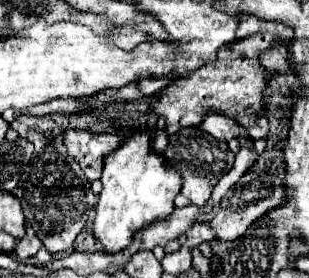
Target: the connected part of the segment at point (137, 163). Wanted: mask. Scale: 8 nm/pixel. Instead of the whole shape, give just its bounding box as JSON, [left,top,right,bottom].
[93,131,181,253]

